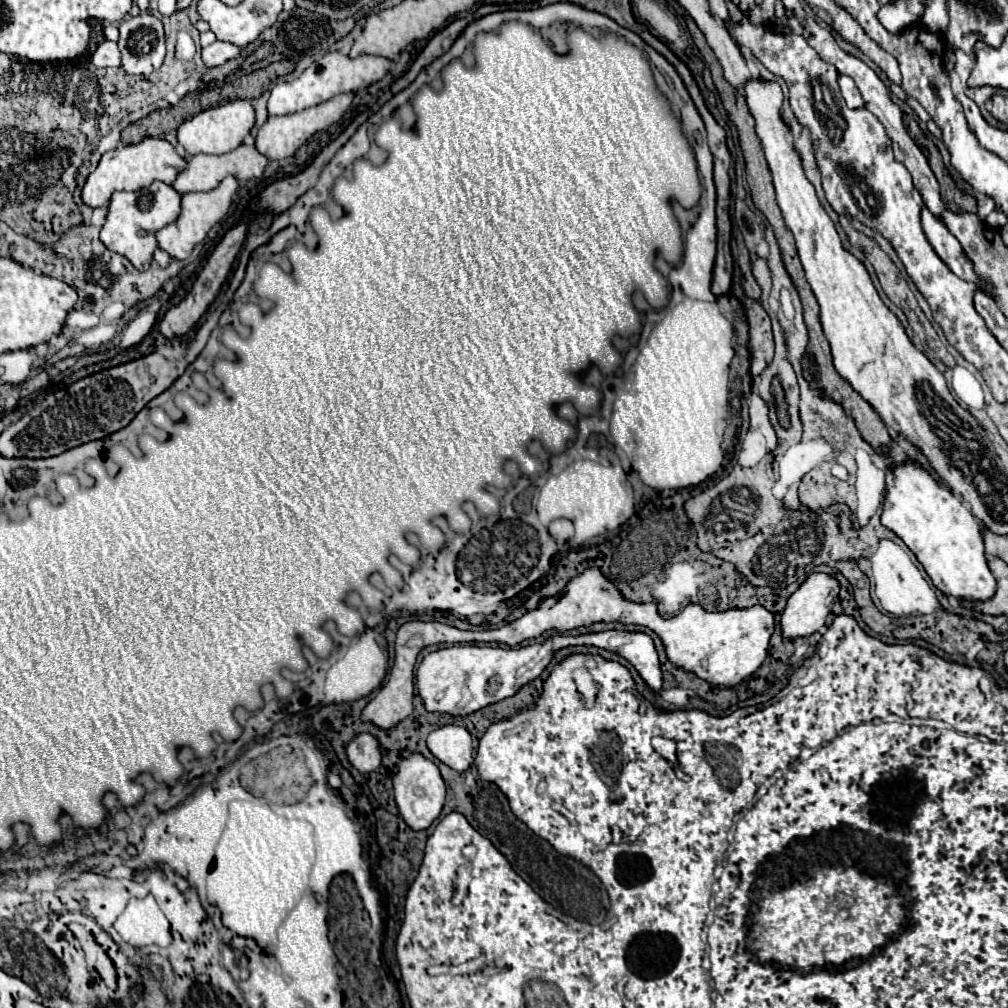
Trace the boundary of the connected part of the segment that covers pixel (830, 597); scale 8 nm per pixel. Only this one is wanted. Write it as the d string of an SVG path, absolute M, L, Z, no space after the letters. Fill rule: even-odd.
M813 572L787 600L781 616L785 638L809 636L825 628L825 620L839 596L839 582L825 572Z

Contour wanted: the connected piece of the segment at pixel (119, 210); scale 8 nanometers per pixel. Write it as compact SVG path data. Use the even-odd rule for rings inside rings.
M153 182L149 188L137 190L137 192L115 192L109 200L107 218L101 228L101 242L109 250L125 256L137 270L143 272L149 268L153 252L157 248L157 240L153 238L153 232L177 220L181 212L179 204L181 204L181 196L169 184L163 184L163 182ZM141 228L149 232L147 238L137 234Z

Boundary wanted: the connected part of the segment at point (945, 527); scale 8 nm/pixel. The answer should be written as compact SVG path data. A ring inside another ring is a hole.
M915 460L891 464L885 482L881 524L893 530L909 546L931 582L941 592L953 594L955 598L991 598L995 594L995 578L985 560L981 522L975 520L969 506Z

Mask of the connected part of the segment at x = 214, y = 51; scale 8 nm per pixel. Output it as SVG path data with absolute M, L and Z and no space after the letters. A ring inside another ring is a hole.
M217 40L211 46L207 46L207 48L201 50L201 58L203 58L203 62L205 62L207 68L213 68L213 66L221 66L227 60L239 56L239 52L241 52L241 48L237 48L237 46L229 44L229 42L219 42Z

